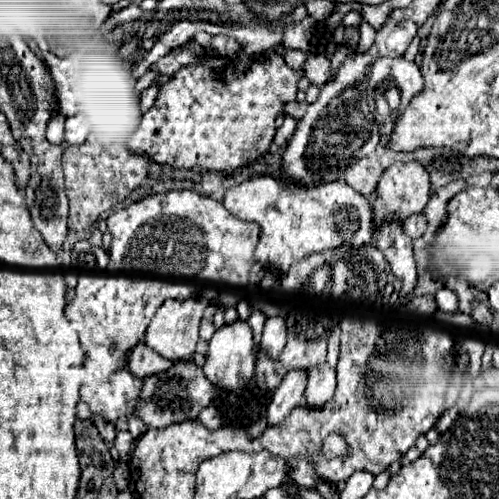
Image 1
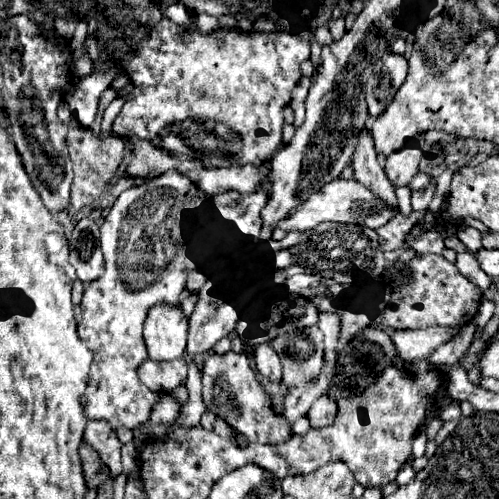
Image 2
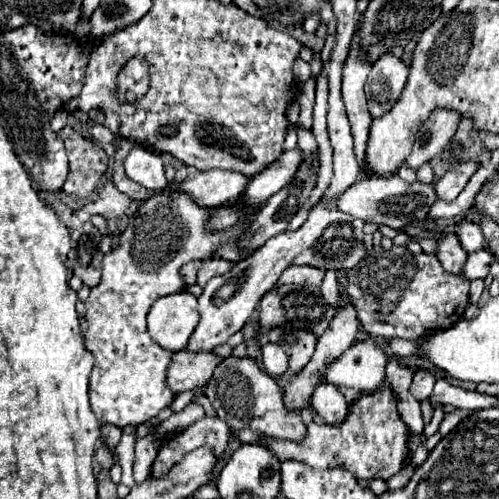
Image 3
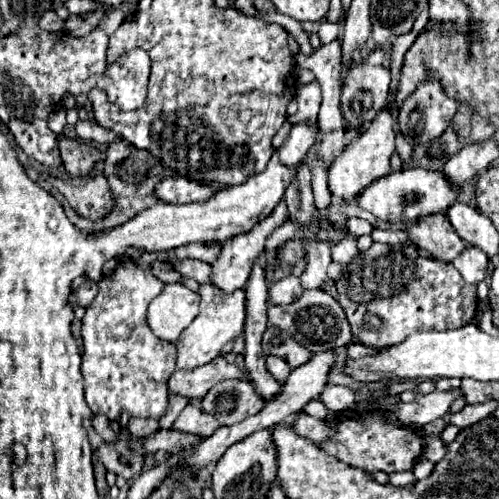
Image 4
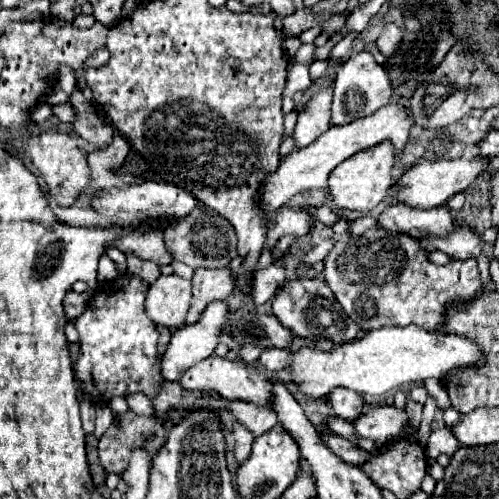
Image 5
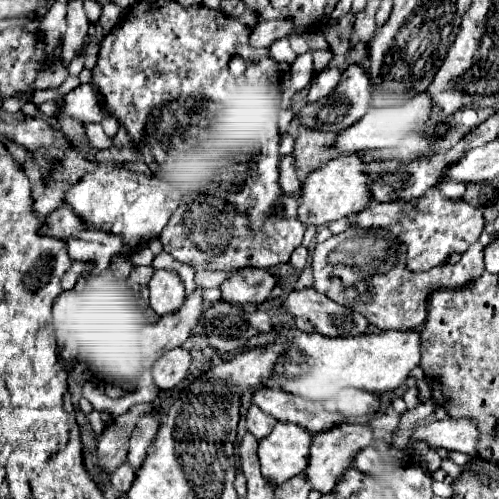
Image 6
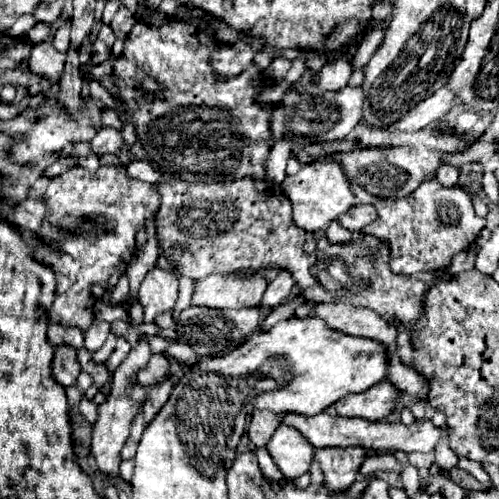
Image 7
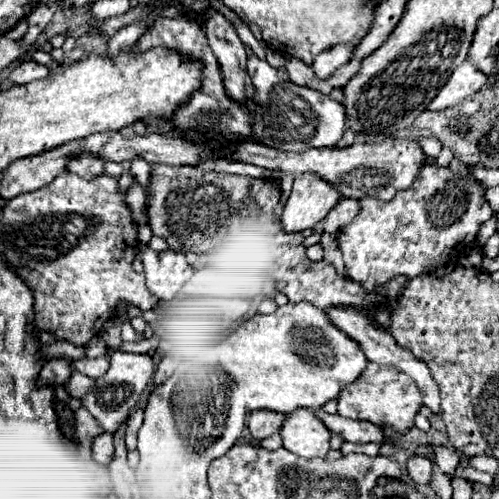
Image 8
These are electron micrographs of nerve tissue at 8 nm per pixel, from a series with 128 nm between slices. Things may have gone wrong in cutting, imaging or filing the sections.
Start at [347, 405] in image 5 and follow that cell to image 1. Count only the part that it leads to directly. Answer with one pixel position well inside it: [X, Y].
[322, 383]

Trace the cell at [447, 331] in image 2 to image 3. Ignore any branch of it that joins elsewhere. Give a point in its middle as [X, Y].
[365, 366]

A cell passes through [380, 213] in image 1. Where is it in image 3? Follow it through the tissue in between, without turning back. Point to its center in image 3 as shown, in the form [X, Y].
[438, 131]

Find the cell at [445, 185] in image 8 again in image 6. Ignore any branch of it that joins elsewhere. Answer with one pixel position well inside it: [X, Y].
[432, 227]

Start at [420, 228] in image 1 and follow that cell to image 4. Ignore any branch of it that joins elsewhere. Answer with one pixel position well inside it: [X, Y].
[474, 158]

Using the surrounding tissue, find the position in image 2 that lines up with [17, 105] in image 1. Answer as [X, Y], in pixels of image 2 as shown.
[21, 91]

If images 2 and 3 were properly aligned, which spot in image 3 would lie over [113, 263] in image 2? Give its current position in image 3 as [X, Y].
[117, 266]

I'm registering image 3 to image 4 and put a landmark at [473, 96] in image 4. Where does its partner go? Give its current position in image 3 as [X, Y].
[492, 93]

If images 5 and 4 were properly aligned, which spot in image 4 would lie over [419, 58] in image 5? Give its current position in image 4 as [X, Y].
[408, 61]

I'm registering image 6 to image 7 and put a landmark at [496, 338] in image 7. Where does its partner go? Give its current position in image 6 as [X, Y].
[491, 337]

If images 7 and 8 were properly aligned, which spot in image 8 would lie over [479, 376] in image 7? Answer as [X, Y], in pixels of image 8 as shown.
[477, 377]

